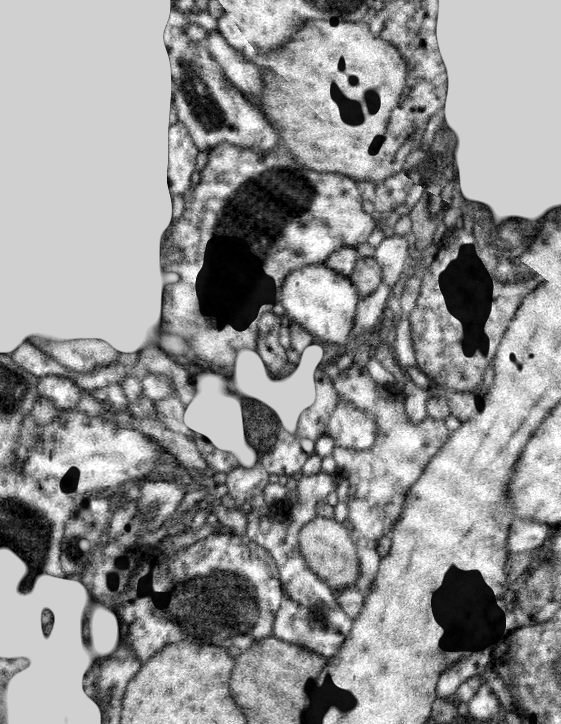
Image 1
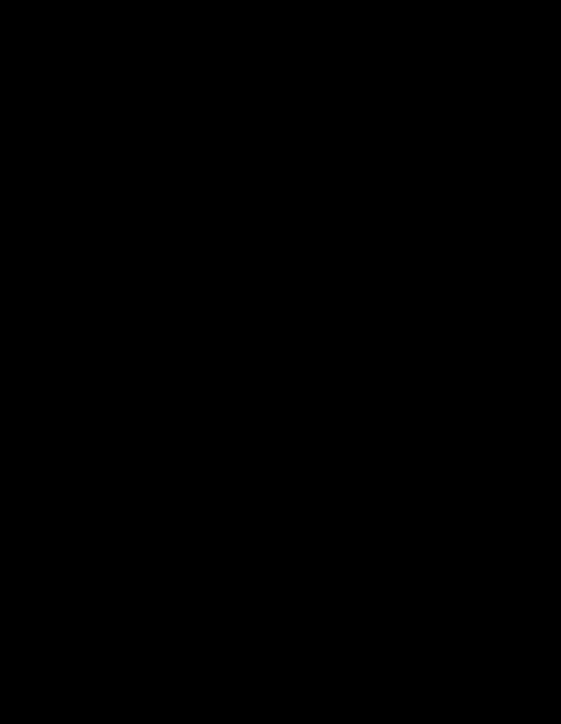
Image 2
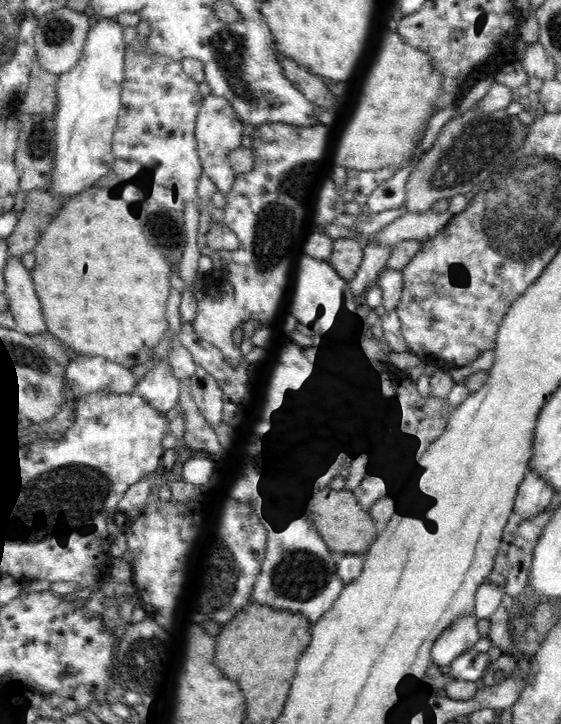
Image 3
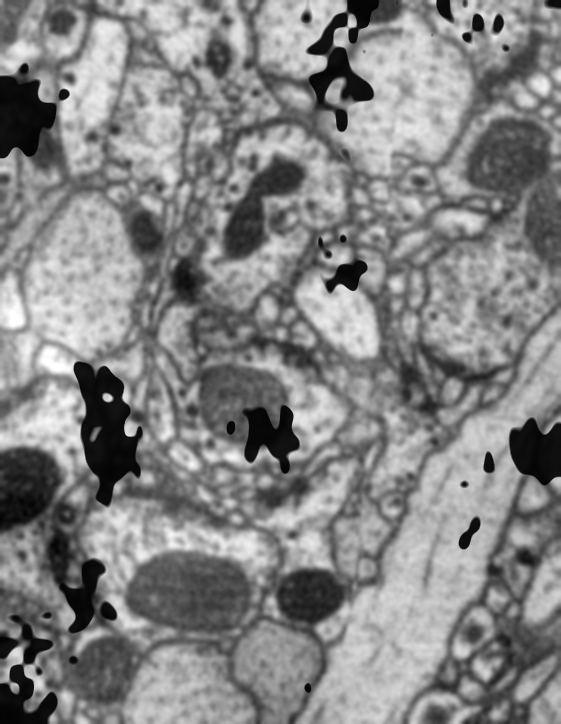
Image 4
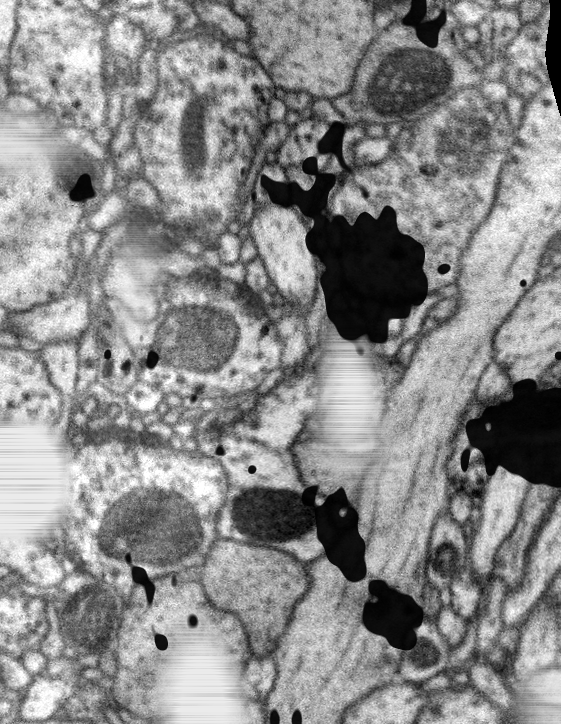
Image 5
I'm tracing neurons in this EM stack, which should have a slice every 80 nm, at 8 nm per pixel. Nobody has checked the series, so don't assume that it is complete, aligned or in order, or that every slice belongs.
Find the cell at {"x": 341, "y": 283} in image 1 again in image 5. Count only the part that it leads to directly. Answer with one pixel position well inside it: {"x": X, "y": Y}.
{"x": 280, "y": 237}

